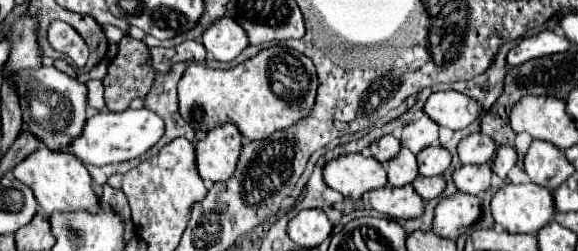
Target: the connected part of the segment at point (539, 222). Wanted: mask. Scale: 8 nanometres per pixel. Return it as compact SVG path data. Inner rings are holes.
M524 183L506 185L492 199L492 215L496 225L508 233L536 235L554 215L554 197L548 189Z

